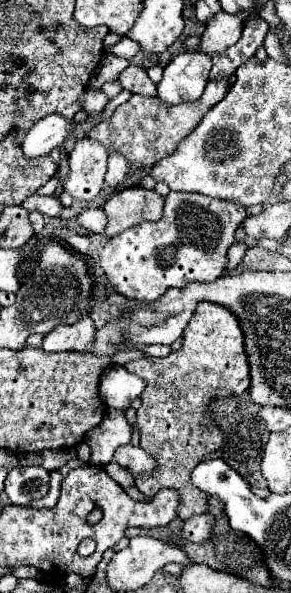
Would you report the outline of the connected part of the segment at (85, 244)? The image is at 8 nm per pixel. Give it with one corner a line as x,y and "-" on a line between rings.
71,235
71,237
65,239
65,243
67,243
73,251
77,251
77,253
81,253
81,255
85,255
85,251
89,249
89,237
83,237
83,235

